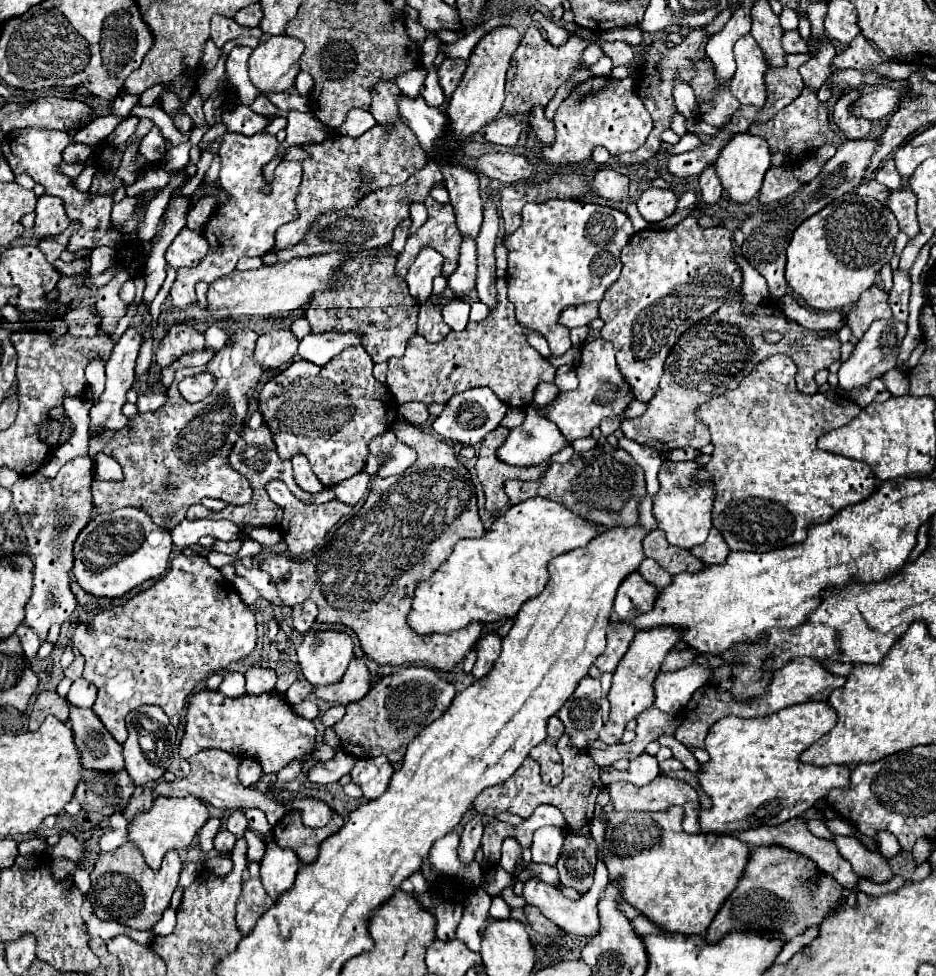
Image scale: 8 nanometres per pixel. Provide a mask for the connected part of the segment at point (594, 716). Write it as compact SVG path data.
M584 676L576 692L566 700L566 704L558 712L558 718L564 722L572 744L576 744L576 748L580 750L590 748L600 734L602 728L600 700L602 700L600 680Z

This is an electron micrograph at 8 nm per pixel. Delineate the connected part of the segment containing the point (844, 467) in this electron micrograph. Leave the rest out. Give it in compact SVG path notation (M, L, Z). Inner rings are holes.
M774 354L754 368L736 390L728 390L718 398L702 404L698 416L710 428L714 458L696 474L698 480L714 480L716 500L712 518L724 534L730 550L770 552L806 540L806 530L812 524L828 522L842 508L870 498L876 488L872 468L844 456L818 450L816 440L838 426L848 424L860 414L860 406L834 392L802 394L794 382L796 366L788 356Z

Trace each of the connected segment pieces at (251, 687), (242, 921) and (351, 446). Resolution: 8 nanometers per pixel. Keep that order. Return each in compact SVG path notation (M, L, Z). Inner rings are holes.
M248 668L246 670L246 692L248 694L262 694L262 692L272 692L276 686L276 670L272 668Z
M250 878L242 884L242 894L238 898L238 914L236 926L238 932L248 936L256 924L256 920L274 904L274 900L264 892L260 878Z
M354 346L340 352L340 356L336 356L326 366L316 366L304 360L294 362L290 368L266 382L260 392L260 412L274 434L278 454L282 458L292 458L298 452L308 456L314 474L326 488L334 488L338 482L362 472L370 454L370 440L390 430L398 418L398 402L392 400L392 392L388 392L388 386L372 376L372 368L374 362L370 354L362 346Z

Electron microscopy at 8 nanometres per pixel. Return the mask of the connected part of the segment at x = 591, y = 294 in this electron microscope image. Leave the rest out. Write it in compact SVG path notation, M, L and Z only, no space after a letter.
M548 200L522 208L522 226L502 242L508 248L508 300L516 306L516 320L526 326L528 342L544 356L564 356L570 348L569 329L558 323L564 308L600 302L622 270L620 252L634 234L626 212L580 200Z

